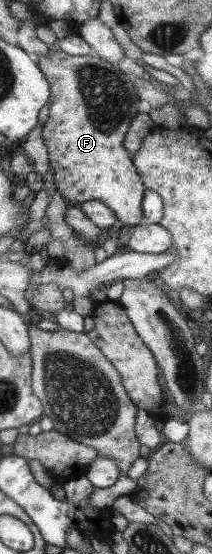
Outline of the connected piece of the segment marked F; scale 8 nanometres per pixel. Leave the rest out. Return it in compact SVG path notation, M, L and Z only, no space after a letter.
M57 48L39 55L35 61L50 85L49 116L42 125L41 139L48 151L48 165L56 190L70 205L93 199L101 200L122 225L136 226L142 223L144 185L131 162L132 157L122 144L123 135L127 133L133 117L143 109L129 76L121 72L117 65L97 56L69 55Z

